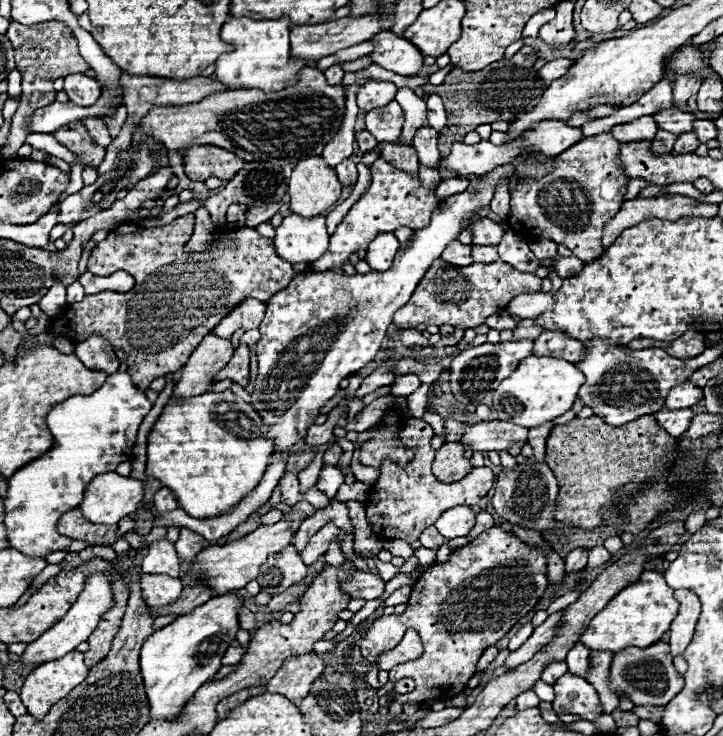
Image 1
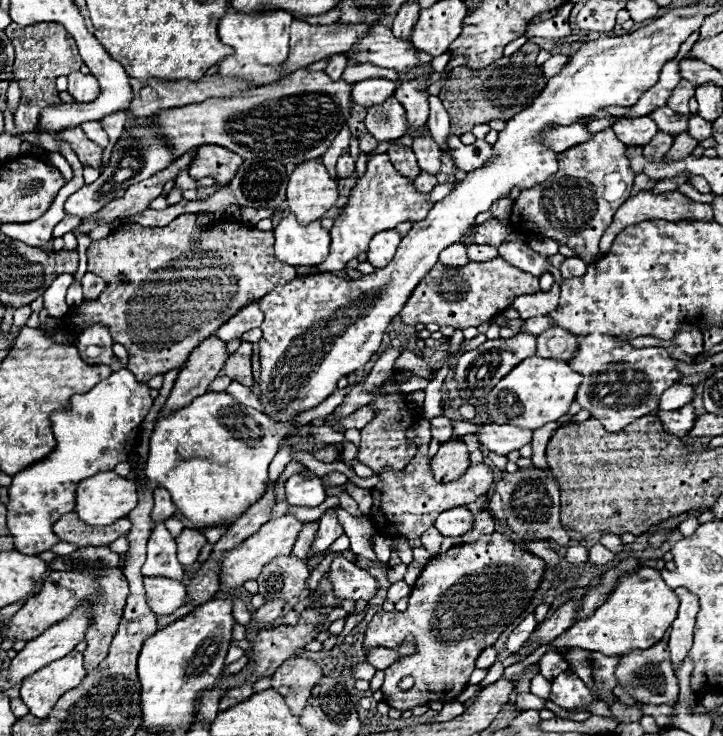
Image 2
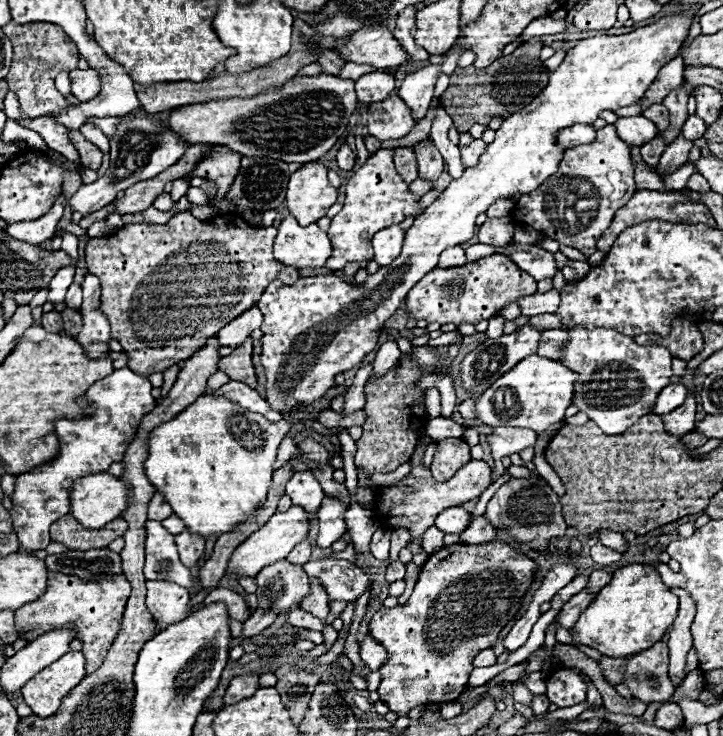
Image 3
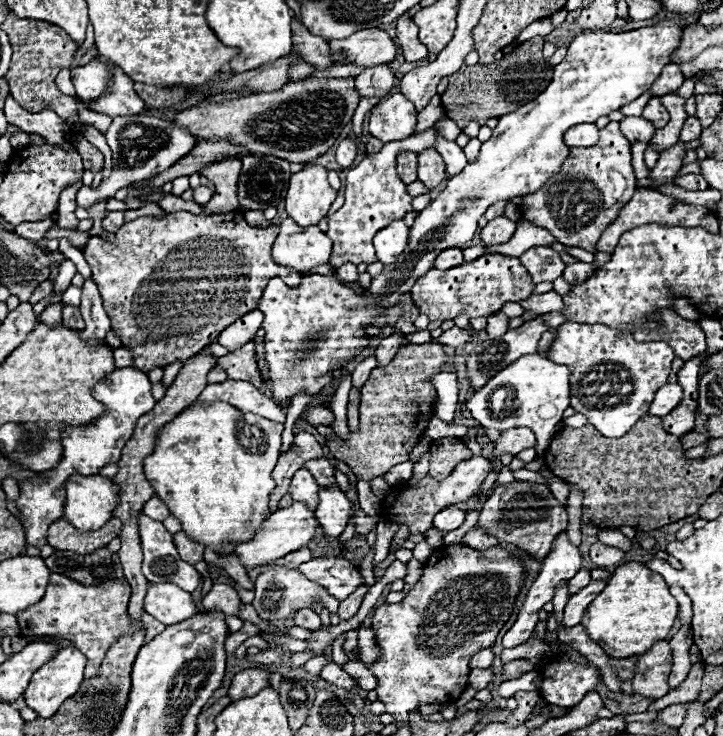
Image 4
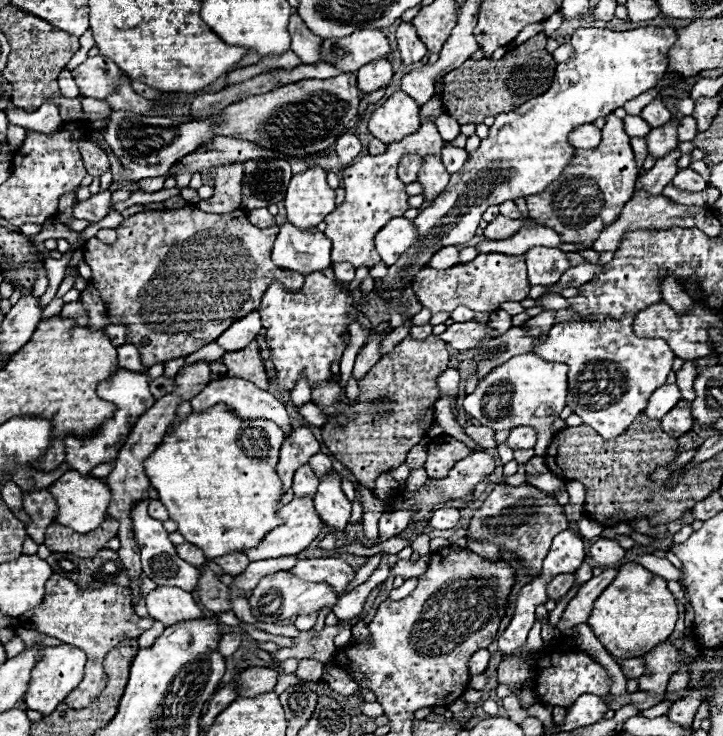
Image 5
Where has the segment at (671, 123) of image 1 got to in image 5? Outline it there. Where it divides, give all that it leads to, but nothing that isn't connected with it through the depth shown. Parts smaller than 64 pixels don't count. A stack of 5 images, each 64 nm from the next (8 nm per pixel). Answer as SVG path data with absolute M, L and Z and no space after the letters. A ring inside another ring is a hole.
M658 98L658 100L652 100L640 112L640 118L644 118L652 128L658 128L658 126L664 126L666 122L670 122L672 120L672 114L670 114L670 110L666 110L662 98Z

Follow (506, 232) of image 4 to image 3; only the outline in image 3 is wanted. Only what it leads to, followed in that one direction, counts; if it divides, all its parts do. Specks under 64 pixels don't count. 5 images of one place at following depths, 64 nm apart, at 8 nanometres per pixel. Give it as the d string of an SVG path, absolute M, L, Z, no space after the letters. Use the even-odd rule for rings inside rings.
M492 218L480 226L478 238L482 244L506 246L506 244L510 244L510 240L514 236L514 228L516 226L510 218Z

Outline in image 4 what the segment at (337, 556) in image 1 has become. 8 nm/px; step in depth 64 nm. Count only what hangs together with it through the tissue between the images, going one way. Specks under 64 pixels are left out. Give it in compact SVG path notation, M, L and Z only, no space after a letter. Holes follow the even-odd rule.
M342 557L312 558L300 564L298 570L308 580L322 584L338 600L346 600L358 586L364 584L360 570Z

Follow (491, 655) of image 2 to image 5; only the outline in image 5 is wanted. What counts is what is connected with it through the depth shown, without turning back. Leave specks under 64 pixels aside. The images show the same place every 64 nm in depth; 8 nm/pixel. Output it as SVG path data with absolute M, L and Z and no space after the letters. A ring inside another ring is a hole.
M486 648L478 650L472 654L470 662L468 662L468 672L470 676L476 676L476 674L484 674L486 666L488 666L488 660L490 660L490 652Z

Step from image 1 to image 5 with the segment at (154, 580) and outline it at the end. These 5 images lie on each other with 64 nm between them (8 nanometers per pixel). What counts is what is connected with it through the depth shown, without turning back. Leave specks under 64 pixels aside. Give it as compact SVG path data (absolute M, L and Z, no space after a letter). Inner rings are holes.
M156 586L156 590L146 596L146 606L148 614L164 626L202 618L202 610L194 602L192 594L176 586Z

